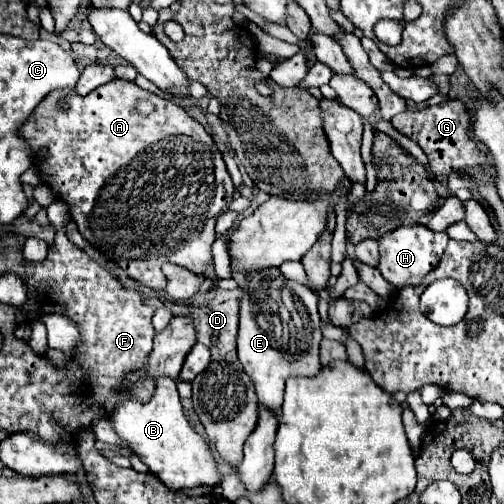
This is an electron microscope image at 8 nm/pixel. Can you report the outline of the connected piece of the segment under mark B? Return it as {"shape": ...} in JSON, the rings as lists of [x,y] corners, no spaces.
{"shape":[[[158,379],[156,393],[150,403],[140,403],[136,399],[120,399],[118,407],[110,415],[116,433],[128,441],[128,445],[138,453],[138,457],[148,465],[168,489],[194,489],[194,487],[216,487],[222,483],[218,463],[212,457],[206,441],[190,427],[182,413],[180,397],[176,391],[176,381],[168,379],[162,383]]]}

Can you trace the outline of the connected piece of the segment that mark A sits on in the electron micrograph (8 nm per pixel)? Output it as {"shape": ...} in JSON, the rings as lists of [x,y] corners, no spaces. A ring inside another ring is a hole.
{"shape":[[[112,79],[112,81],[96,87],[86,97],[76,95],[74,89],[50,91],[48,99],[44,99],[44,103],[40,103],[40,107],[36,107],[36,111],[32,111],[32,115],[28,117],[28,121],[24,123],[24,127],[20,127],[20,135],[24,137],[24,141],[28,143],[28,147],[32,151],[32,159],[34,159],[34,165],[38,169],[38,175],[40,175],[42,183],[52,189],[52,193],[54,193],[54,197],[58,201],[62,201],[62,203],[68,205],[68,213],[70,213],[72,221],[78,225],[78,231],[82,233],[82,237],[88,239],[96,249],[100,249],[108,259],[112,259],[114,263],[118,263],[132,279],[136,279],[142,285],[148,285],[148,287],[152,287],[156,291],[162,291],[166,287],[166,277],[162,275],[162,265],[164,263],[176,263],[176,265],[182,265],[182,267],[186,267],[186,269],[190,269],[194,273],[206,273],[208,265],[212,263],[212,243],[216,239],[214,223],[216,223],[216,217],[222,211],[228,209],[234,185],[232,185],[230,173],[228,173],[228,169],[224,165],[224,159],[222,159],[220,151],[216,149],[216,143],[212,141],[212,137],[206,133],[206,129],[196,119],[192,119],[174,101],[162,99],[162,97],[150,93],[150,91],[140,89],[136,83],[124,81],[124,79]],[[140,99],[150,101],[156,107],[156,111],[152,115],[140,115],[136,111],[136,105],[138,105]],[[60,101],[68,103],[70,109],[62,111],[58,107]]]}

